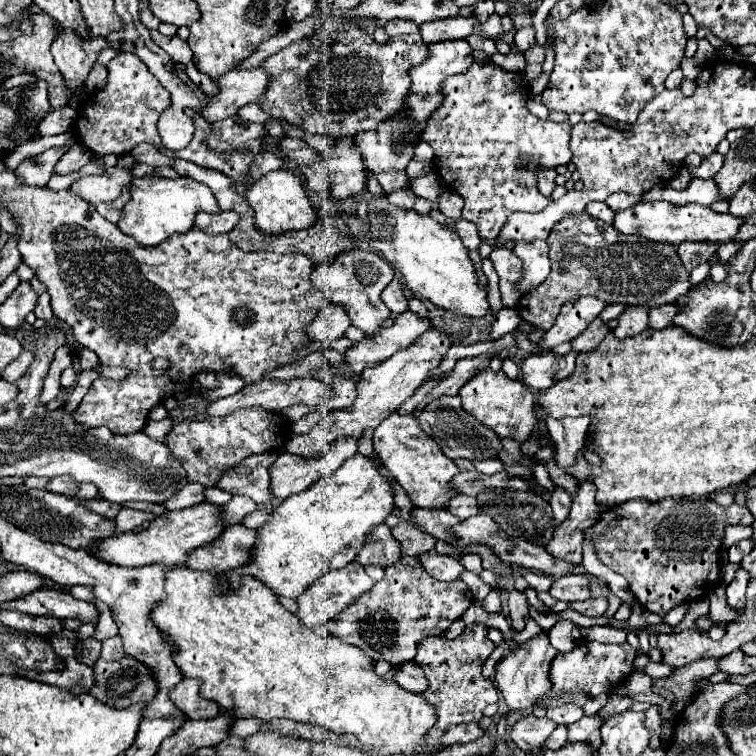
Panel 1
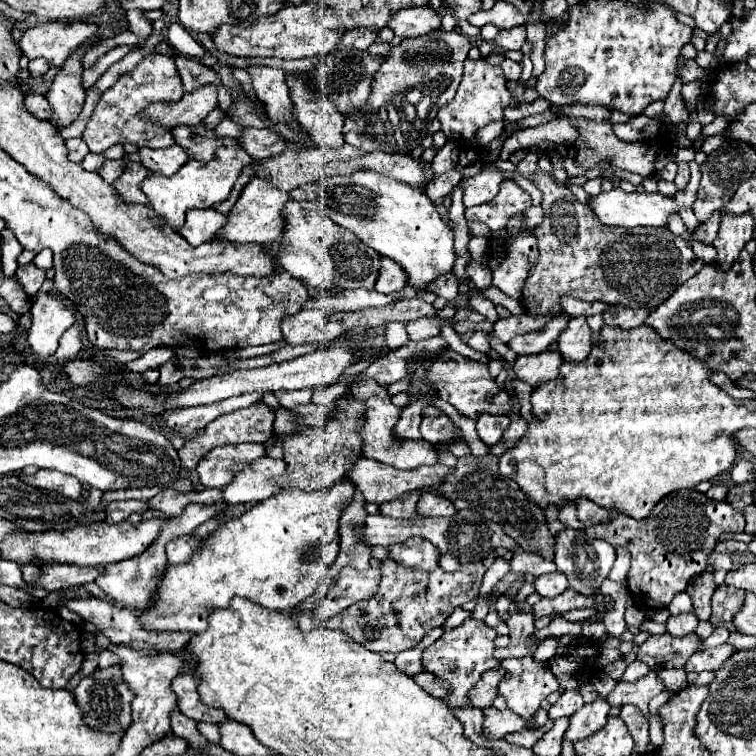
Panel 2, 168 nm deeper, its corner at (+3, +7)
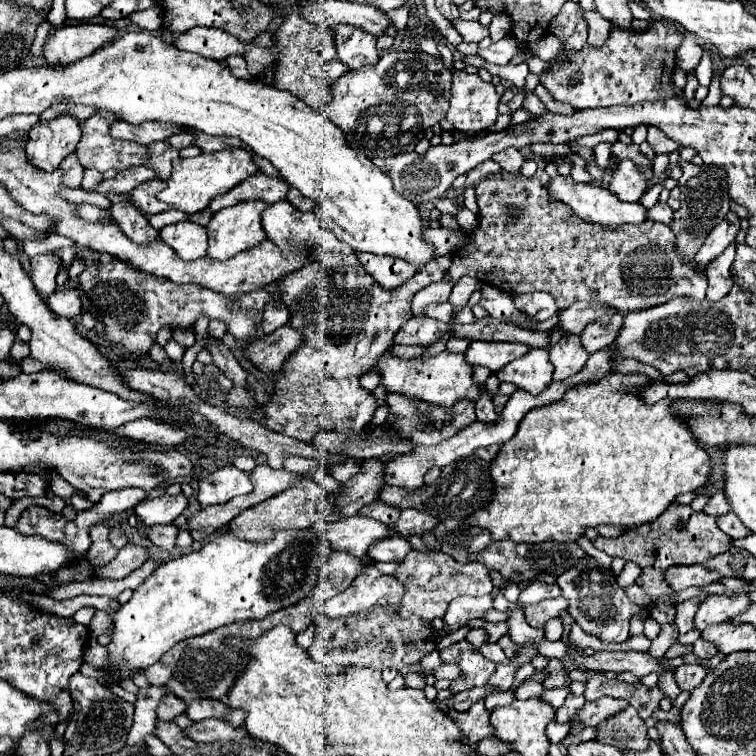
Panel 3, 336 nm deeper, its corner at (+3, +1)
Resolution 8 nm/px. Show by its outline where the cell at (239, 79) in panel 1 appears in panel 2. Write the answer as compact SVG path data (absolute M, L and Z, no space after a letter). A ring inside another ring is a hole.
M204 85L194 93L186 93L178 103L164 105L156 102L148 106L140 117L148 121L160 121L162 125L196 125L202 123L212 109L218 107L218 85Z

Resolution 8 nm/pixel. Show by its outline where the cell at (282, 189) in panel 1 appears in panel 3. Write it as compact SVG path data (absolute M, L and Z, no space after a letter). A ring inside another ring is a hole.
M242 201L236 207L220 209L218 213L214 213L210 223L206 225L206 233L210 239L208 257L212 261L226 261L226 259L232 259L232 255L238 255L240 251L252 249L258 243L262 243L266 239L266 233L262 229L262 221L260 221L260 215L264 209L266 209L266 203L262 203L262 201Z

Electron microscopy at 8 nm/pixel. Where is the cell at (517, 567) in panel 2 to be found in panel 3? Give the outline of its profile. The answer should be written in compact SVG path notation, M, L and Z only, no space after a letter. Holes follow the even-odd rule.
M492 593L482 597L460 596L460 599L454 599L446 615L442 617L442 621L446 623L446 631L436 631L436 641L460 629L462 625L466 625L466 621L482 618L485 612L493 608L493 600Z

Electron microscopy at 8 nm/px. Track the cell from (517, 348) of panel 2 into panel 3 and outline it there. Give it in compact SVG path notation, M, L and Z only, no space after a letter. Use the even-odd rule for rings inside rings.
M472 341L466 349L464 357L470 365L488 367L492 373L508 365L510 361L526 355L530 347L522 343L488 343L488 341Z

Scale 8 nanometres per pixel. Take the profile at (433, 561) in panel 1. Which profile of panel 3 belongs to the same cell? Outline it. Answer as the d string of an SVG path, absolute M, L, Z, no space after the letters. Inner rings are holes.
M392 535L392 539L382 539L380 543L374 543L368 547L368 557L374 561L396 561L400 563L412 547L408 541L400 535Z

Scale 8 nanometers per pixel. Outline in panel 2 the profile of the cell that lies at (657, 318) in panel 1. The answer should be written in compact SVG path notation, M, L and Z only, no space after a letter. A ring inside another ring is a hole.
M616 307L614 311L604 311L604 323L614 325L614 327L622 327L622 329L634 329L646 321L648 311L650 309Z

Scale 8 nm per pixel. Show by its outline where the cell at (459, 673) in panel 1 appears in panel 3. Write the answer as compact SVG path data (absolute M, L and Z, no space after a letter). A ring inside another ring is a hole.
M468 641L452 643L450 647L442 649L440 659L444 663L456 663L462 669L462 677L452 681L450 685L452 693L486 685L490 675L496 671L496 665L486 657L482 657Z

